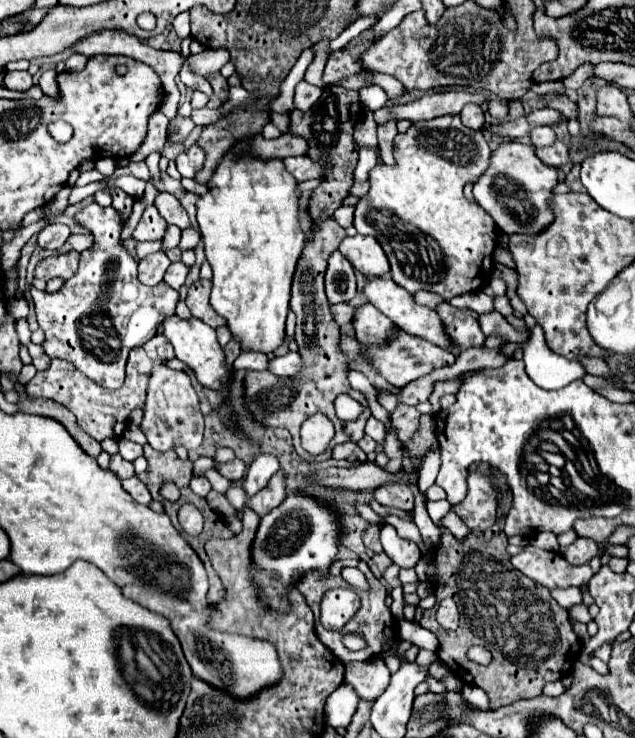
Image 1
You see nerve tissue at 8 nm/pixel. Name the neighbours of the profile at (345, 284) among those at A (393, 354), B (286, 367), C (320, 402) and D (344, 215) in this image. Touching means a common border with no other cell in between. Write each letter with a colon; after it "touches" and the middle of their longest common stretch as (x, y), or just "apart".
A: apart
B: apart
C: touches (324, 278)
D: apart

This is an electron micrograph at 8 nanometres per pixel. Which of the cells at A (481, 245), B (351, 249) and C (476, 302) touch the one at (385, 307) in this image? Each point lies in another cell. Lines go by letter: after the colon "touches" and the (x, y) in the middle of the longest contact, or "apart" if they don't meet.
A: touches (399, 285)
B: touches (378, 276)
C: apart

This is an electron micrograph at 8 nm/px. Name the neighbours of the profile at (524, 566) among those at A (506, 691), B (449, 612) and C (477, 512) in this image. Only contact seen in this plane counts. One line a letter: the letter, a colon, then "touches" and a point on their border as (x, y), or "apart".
A: touches (527, 577)
B: apart
C: apart

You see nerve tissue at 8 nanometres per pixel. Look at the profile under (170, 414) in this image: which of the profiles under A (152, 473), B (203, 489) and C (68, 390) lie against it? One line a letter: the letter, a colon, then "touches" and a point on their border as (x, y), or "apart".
A: touches (159, 450)
B: apart
C: touches (147, 383)

